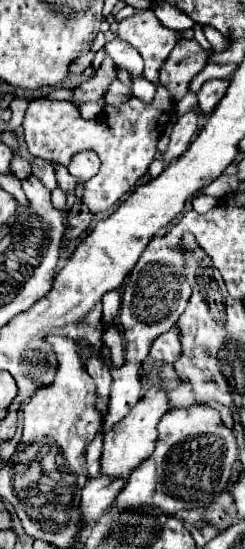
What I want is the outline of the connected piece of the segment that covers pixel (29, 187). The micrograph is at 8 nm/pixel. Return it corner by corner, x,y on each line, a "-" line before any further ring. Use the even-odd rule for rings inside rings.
29,175
21,183
23,183
23,191
27,193
27,199
29,199
29,209
47,211
51,207
51,191
35,175

